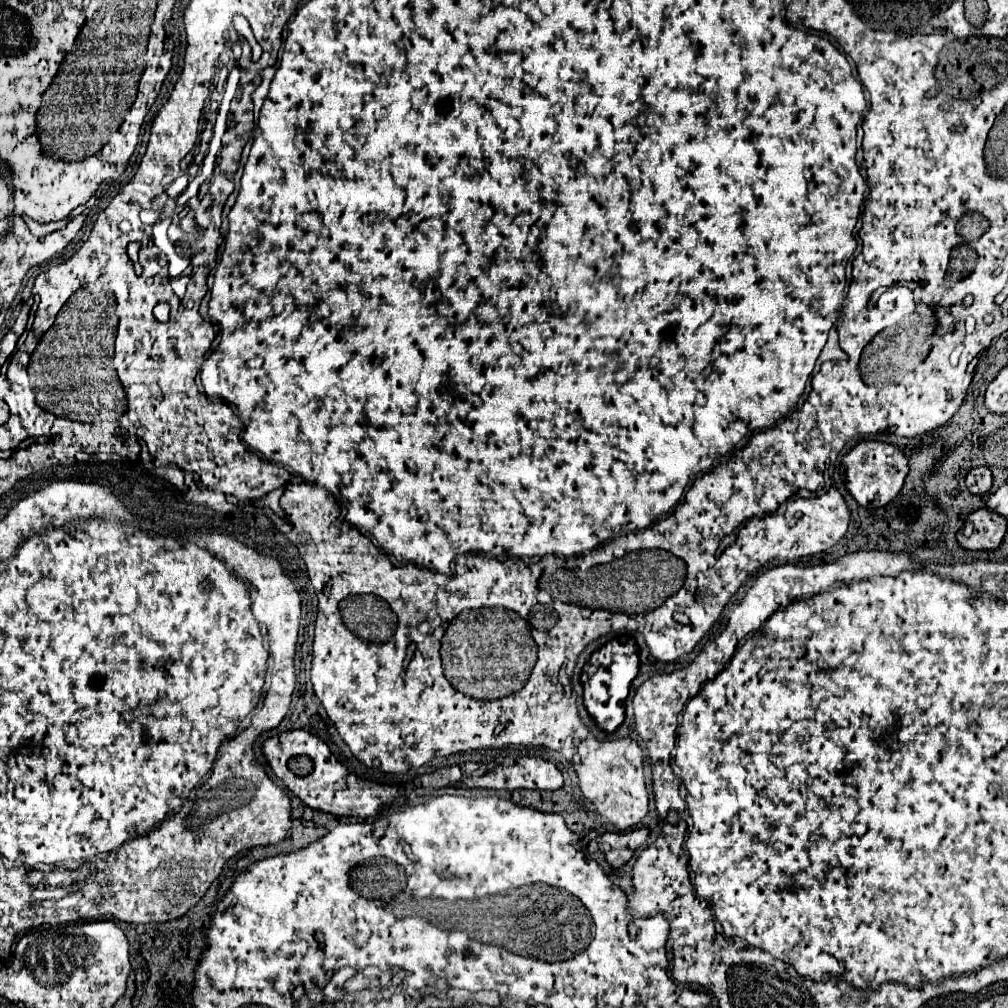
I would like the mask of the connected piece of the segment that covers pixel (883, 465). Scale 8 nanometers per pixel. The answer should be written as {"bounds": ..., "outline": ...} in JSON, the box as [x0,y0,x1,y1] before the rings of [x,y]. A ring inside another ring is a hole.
{"bounds":[843,440,909,506],"outline":[[[861,440],[849,454],[843,456],[843,464],[847,468],[847,490],[861,506],[885,506],[889,504],[901,490],[903,480],[909,472],[907,458],[903,450],[895,444],[879,442],[879,440]],[[895,468],[895,472],[891,472]]]}

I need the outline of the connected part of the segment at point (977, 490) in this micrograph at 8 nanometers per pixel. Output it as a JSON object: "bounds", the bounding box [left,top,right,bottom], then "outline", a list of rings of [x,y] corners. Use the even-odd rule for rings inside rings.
{"bounds":[965,466,993,494],"outline":[[[977,466],[973,468],[967,478],[965,478],[965,484],[969,488],[971,494],[987,494],[991,490],[991,484],[993,484],[993,478],[991,478],[991,470],[987,466]]]}

